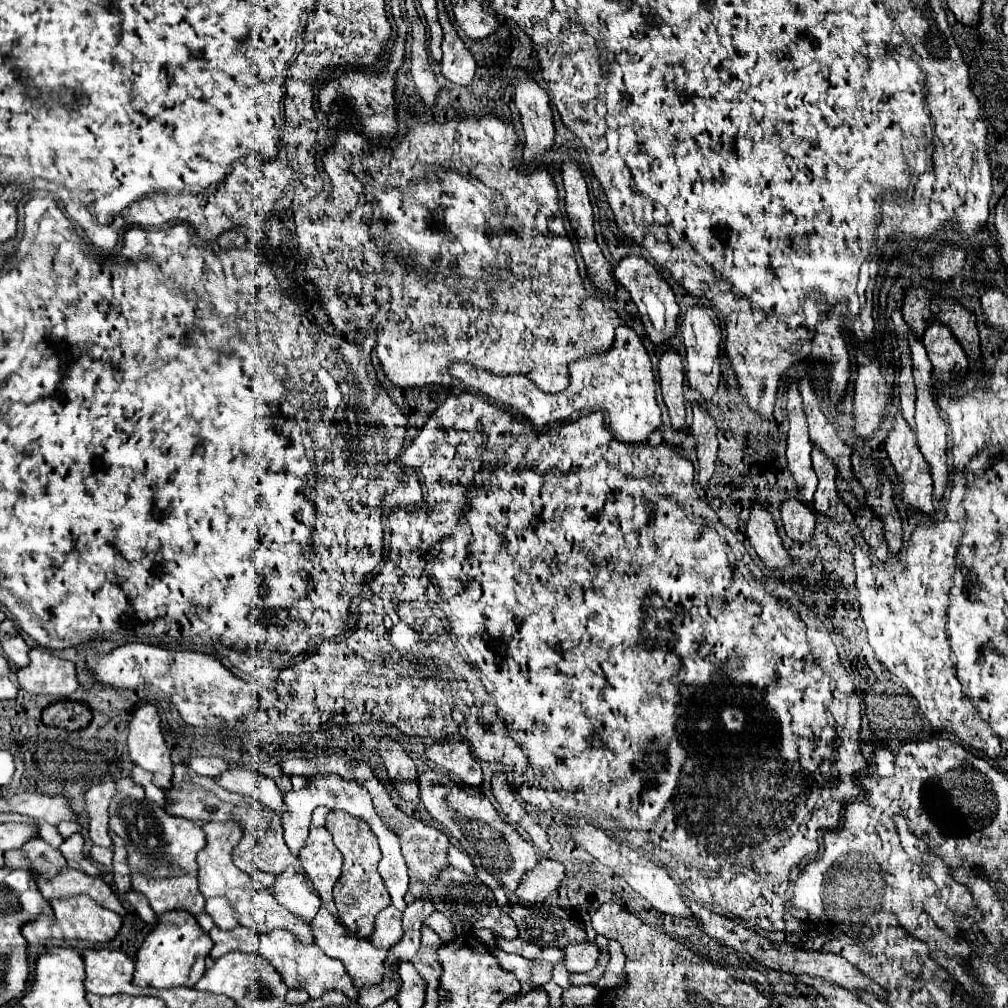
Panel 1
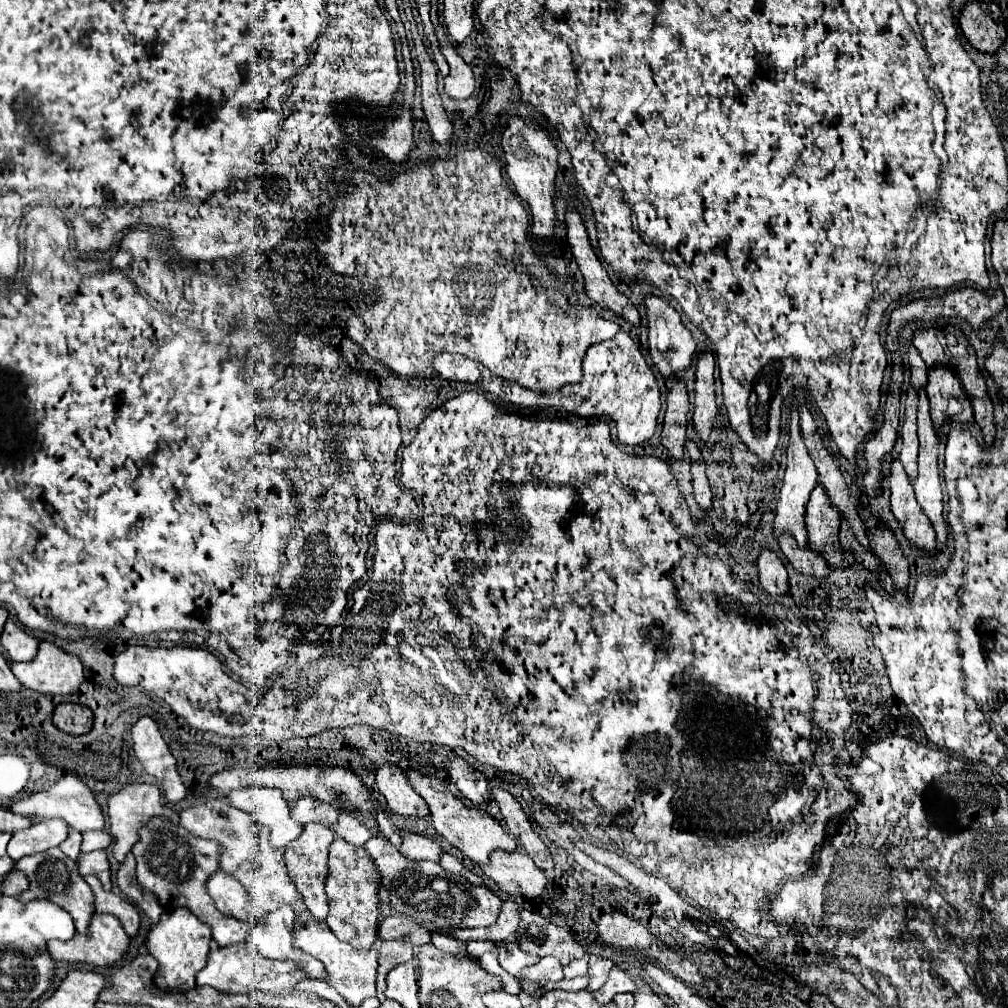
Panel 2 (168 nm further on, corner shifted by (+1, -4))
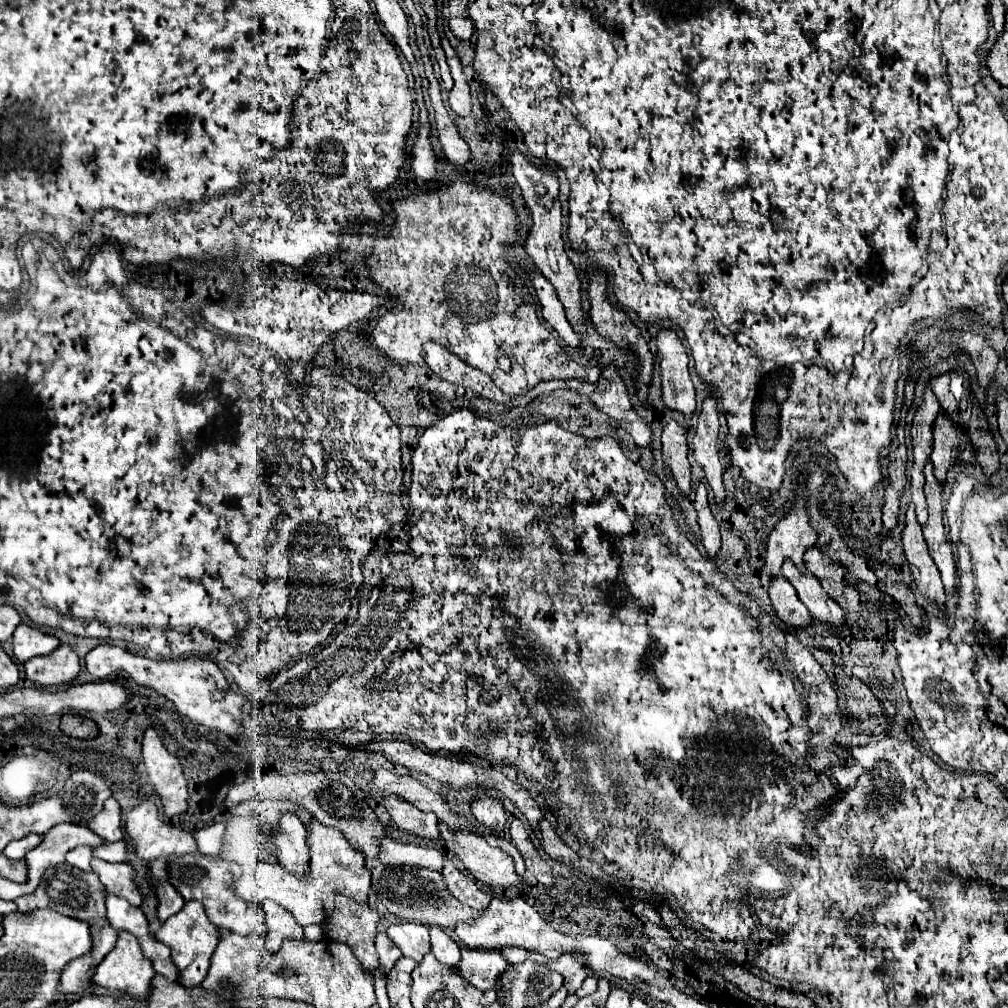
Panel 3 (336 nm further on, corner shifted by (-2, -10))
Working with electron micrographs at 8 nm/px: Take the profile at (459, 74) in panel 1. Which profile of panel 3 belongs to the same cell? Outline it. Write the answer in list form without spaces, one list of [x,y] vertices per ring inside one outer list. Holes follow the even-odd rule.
[[[446,54],[446,58],[448,58],[452,78],[454,78],[454,88],[450,90],[448,104],[458,116],[468,116],[472,104],[470,104],[470,88],[468,88],[466,76],[464,76],[464,68],[456,54]]]

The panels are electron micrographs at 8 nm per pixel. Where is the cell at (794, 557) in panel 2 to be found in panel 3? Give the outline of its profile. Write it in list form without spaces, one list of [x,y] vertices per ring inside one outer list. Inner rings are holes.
[[[790,560],[788,564],[782,566],[782,576],[796,588],[798,598],[804,602],[804,606],[810,610],[810,614],[816,620],[832,626],[842,626],[846,622],[844,610],[838,604],[832,604],[830,596],[826,596],[824,588],[818,584],[814,576],[806,576],[798,572],[798,568],[790,564]]]

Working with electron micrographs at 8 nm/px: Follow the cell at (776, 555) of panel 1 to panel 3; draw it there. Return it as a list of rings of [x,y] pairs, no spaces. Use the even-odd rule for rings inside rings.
[[[778,576],[778,580],[774,580],[770,584],[768,594],[770,594],[770,600],[776,608],[776,616],[784,624],[788,624],[792,628],[808,628],[812,624],[810,612],[798,600],[798,594],[794,592],[794,586],[790,586],[790,582],[786,582],[786,578]]]

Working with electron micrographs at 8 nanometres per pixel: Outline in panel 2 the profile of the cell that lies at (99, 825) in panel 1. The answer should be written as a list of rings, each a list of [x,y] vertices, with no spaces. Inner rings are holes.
[[[127,784],[123,786],[119,792],[111,794],[107,798],[107,818],[109,818],[109,836],[113,838],[113,844],[111,844],[111,850],[113,850],[113,856],[115,860],[123,862],[127,852],[131,850],[131,846],[135,844],[137,840],[137,828],[143,824],[143,822],[149,822],[153,816],[163,816],[163,818],[171,818],[175,824],[179,822],[179,816],[173,808],[165,806],[163,804],[163,798],[161,798],[161,792],[157,786],[151,786],[151,784]]]

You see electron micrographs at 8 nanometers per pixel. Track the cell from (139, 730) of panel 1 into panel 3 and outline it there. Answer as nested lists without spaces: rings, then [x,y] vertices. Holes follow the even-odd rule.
[[[148,728],[142,742],[142,754],[144,764],[150,776],[150,782],[154,784],[164,816],[176,816],[186,812],[188,808],[188,788],[186,778],[182,774],[182,764],[176,756],[172,756],[164,744],[160,742],[154,728]]]

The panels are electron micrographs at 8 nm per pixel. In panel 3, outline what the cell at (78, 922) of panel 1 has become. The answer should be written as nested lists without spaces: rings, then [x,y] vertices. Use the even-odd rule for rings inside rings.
[[[120,932],[116,948],[96,968],[94,982],[108,990],[124,992],[136,1000],[146,1000],[154,976],[152,962],[144,956],[136,936]]]

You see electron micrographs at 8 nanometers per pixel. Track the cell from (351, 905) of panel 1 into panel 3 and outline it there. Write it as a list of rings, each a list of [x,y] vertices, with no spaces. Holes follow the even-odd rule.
[[[336,896],[334,916],[326,922],[326,936],[350,946],[362,968],[374,972],[378,968],[378,954],[374,946],[378,912],[370,904],[358,904],[346,896]]]

